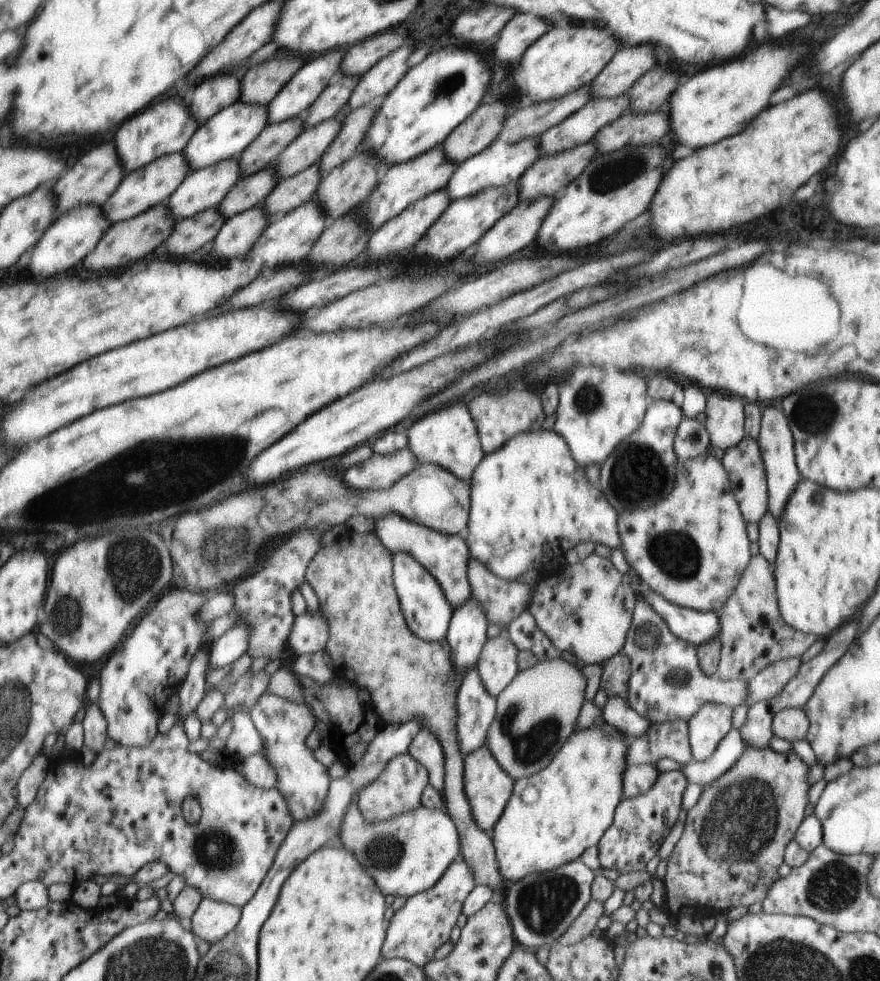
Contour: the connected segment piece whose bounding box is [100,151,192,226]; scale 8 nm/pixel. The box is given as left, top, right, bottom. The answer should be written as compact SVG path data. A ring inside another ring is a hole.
M183 151L158 157L146 166L126 174L121 185L117 188L117 193L100 210L108 218L110 226L114 226L118 222L129 221L130 218L137 217L138 214L145 213L146 210L153 209L154 206L163 205L169 201L176 190L188 179L190 172L192 172L190 163Z

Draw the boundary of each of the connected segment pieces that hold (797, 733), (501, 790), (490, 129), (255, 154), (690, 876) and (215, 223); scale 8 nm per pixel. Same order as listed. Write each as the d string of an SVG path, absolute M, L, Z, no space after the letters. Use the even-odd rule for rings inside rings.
M797 707L778 712L772 720L773 735L788 740L791 744L794 741L804 740L808 730L808 718L802 709Z
M487 744L480 746L478 750L474 750L470 756L466 756L463 760L463 766L464 794L468 798L472 818L480 830L491 834L512 797L515 782L498 765Z
M486 101L459 124L443 142L446 156L456 164L488 148L499 135L503 122L510 116L506 101Z
M303 116L269 124L238 157L242 178L274 166L279 154L303 131Z
M771 747L756 750L745 748L744 754L728 772L707 786L696 803L688 811L685 826L702 826L700 846L676 846L668 858L668 868L663 883L666 887L664 910L674 921L685 915L690 918L706 918L722 915L738 906L762 903L768 896L768 888L779 880L778 869L784 864L788 842L804 820L804 812L811 788L807 782L808 767L794 751L778 754Z
M217 208L180 220L176 222L176 228L165 242L167 250L178 256L188 256L212 242L226 222L226 218Z

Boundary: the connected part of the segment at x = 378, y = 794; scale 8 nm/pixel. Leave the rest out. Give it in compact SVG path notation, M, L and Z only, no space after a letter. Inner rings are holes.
M405 753L394 756L386 764L386 768L380 772L378 778L360 790L358 794L359 810L366 822L390 820L398 814L421 807L422 794L428 785L430 785L428 770L418 760L414 760L412 754Z

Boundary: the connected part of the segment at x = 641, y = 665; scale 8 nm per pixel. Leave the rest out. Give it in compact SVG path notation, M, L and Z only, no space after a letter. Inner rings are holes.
M637 596L636 607L633 613L633 625L626 638L626 644L621 653L626 654L632 662L630 680L628 680L628 702L630 707L642 718L654 724L668 722L670 720L684 720L688 722L704 704L722 704L733 709L746 705L748 698L748 683L742 680L722 680L717 673L707 676L699 666L697 648L690 642L685 642L675 636L666 622L658 616L658 612L652 610L650 602L644 596Z

